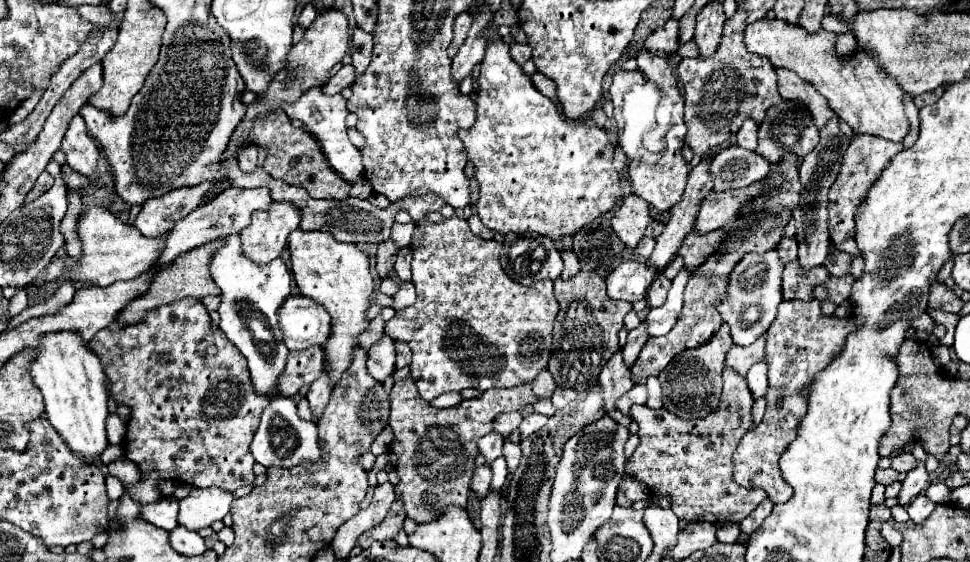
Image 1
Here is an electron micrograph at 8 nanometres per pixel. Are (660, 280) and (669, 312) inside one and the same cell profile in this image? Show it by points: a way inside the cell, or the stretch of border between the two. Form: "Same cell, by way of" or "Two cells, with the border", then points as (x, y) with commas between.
Two cells, with the border (651, 308), (661, 307), (663, 306), (663, 304), (665, 304), (669, 290), (672, 286), (672, 281)

